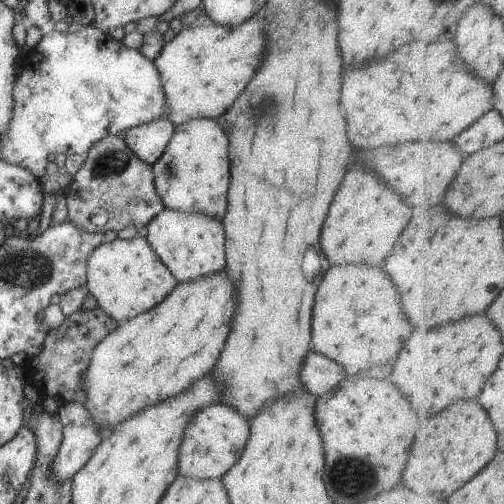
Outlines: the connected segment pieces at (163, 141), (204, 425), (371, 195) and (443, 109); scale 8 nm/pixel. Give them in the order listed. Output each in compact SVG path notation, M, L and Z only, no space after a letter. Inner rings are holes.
M156 118L126 129L121 136L137 158L152 165L163 154L173 131L174 126L168 120Z
M211 404L195 412L183 431L183 436L178 448L178 472L177 474L189 478L219 478L223 476L233 462L241 456L241 450L247 442L249 426L247 420L241 418L239 412L235 412L229 406L223 404Z
M353 166L343 176L329 212L325 216L323 228L321 228L321 250L329 264L365 263L371 266L379 266L391 252L399 232L405 228L407 220L411 216L411 210L407 204L397 198L383 182L379 182L369 170L363 166ZM371 238L371 242L363 242Z
M407 42L385 58L363 68L343 72L341 106L345 110L347 140L355 148L391 146L411 140L453 140L494 109L494 84L475 76L453 42Z

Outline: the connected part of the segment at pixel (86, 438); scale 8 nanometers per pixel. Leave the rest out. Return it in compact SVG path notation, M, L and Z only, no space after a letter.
M75 402L59 407L57 418L62 424L62 441L49 468L56 481L64 481L89 460L102 439L90 412Z

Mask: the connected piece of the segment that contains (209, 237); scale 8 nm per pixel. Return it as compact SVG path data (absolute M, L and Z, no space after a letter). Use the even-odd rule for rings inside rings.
M164 206L146 224L144 239L178 283L217 272L225 264L221 221L198 212L183 212Z

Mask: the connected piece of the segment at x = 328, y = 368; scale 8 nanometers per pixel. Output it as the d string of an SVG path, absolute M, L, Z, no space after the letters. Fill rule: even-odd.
M309 352L299 370L299 380L315 396L333 388L337 382L341 382L341 378L345 378L341 366L317 352Z

